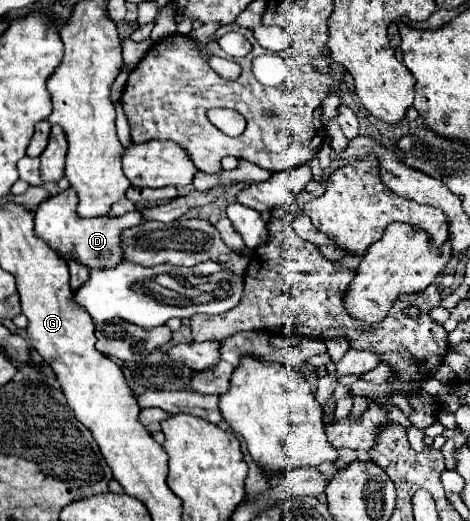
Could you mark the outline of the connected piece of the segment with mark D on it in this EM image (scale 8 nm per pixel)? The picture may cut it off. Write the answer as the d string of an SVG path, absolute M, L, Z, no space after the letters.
M73 188L57 192L35 210L35 234L41 236L53 250L57 250L65 260L73 258L89 268L111 268L121 262L119 234L123 228L137 226L143 222L141 212L127 212L123 216L109 218L79 218L77 216L77 194Z

